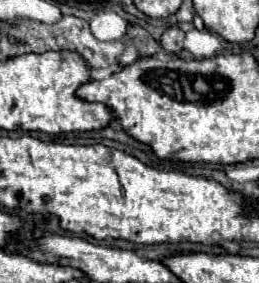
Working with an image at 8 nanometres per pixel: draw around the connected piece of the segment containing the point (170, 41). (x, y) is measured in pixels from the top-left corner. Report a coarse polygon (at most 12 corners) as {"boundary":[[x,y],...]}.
{"boundary":[[171,27],[161,37],[161,47],[171,53],[183,51],[185,33]]}

